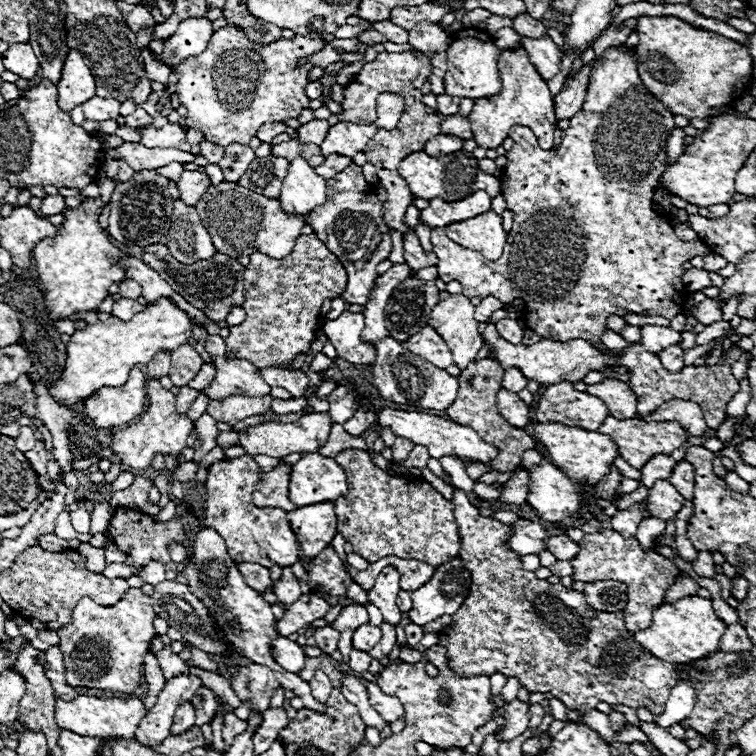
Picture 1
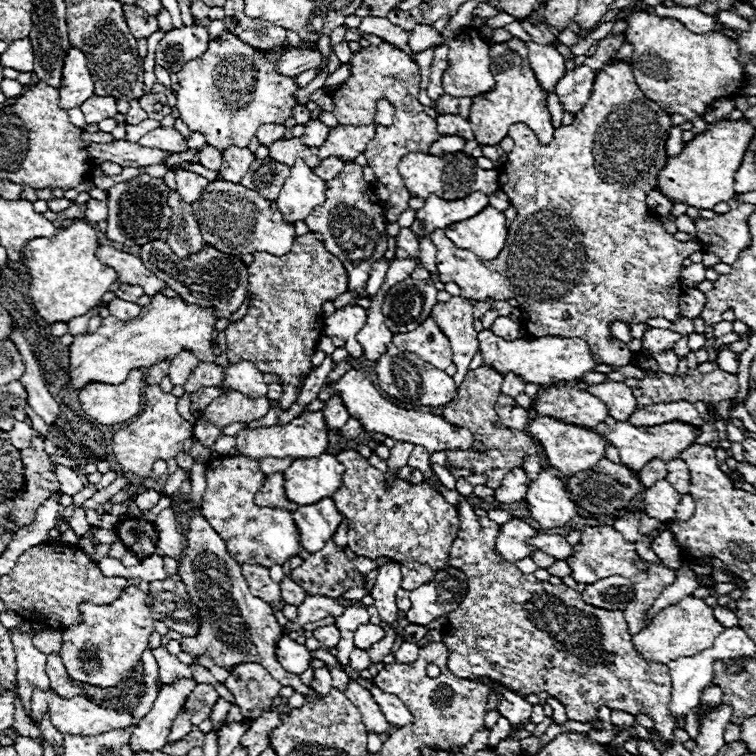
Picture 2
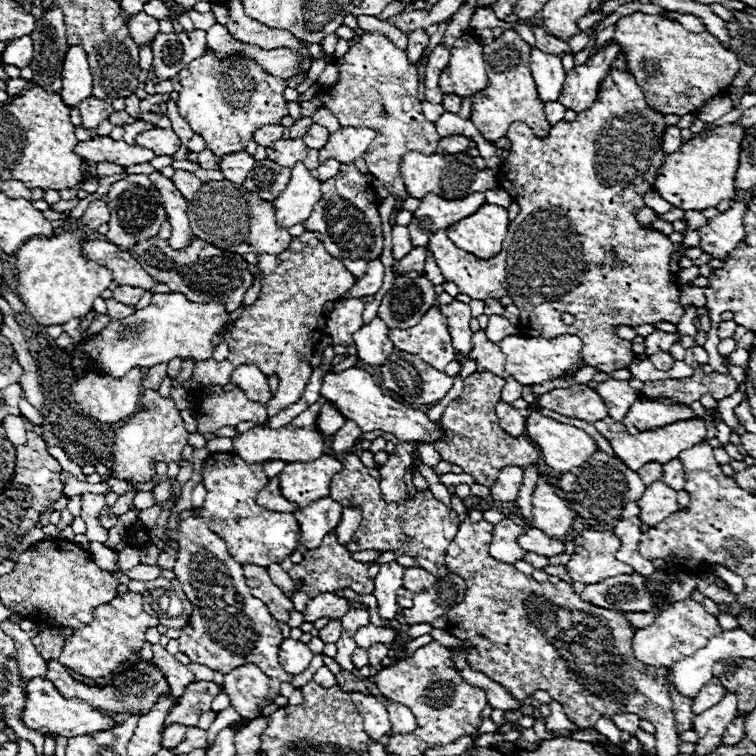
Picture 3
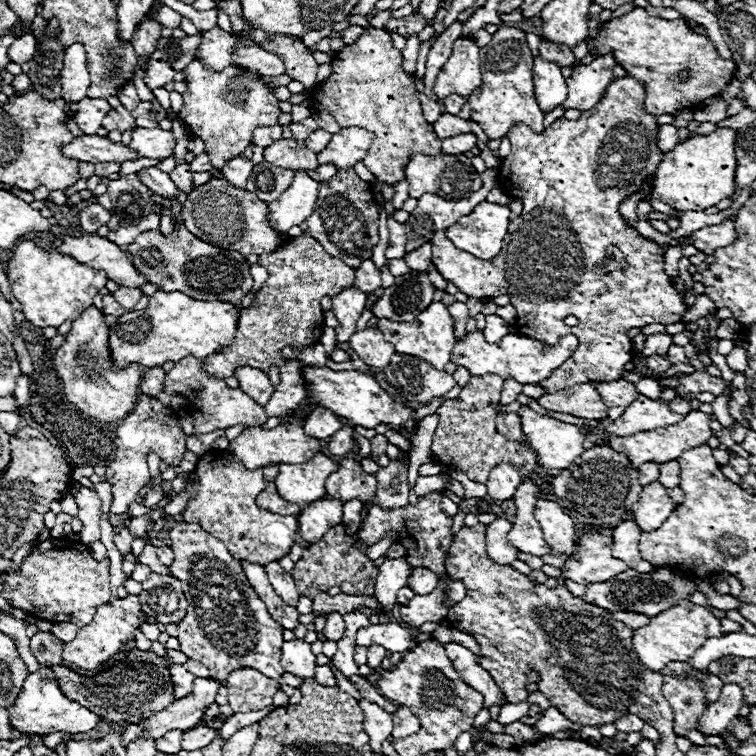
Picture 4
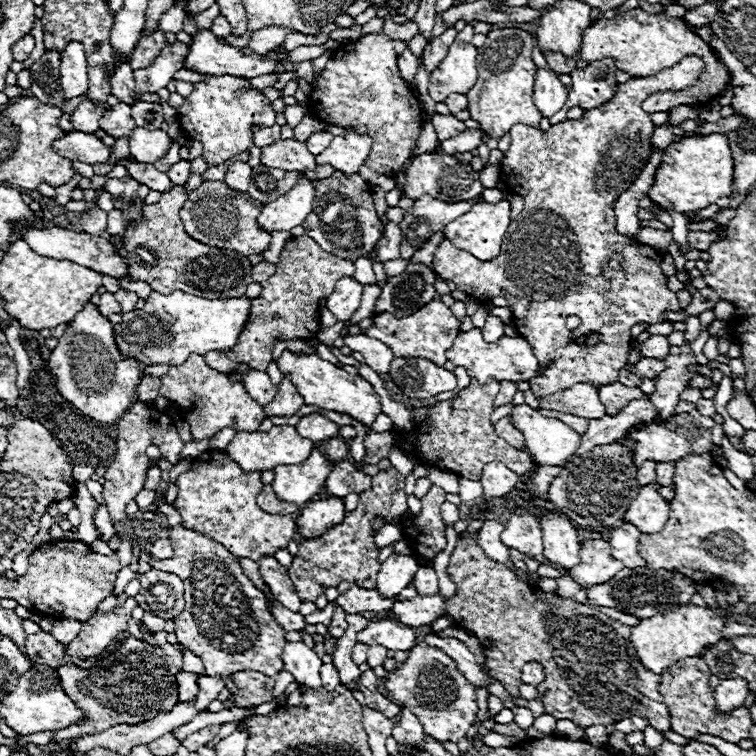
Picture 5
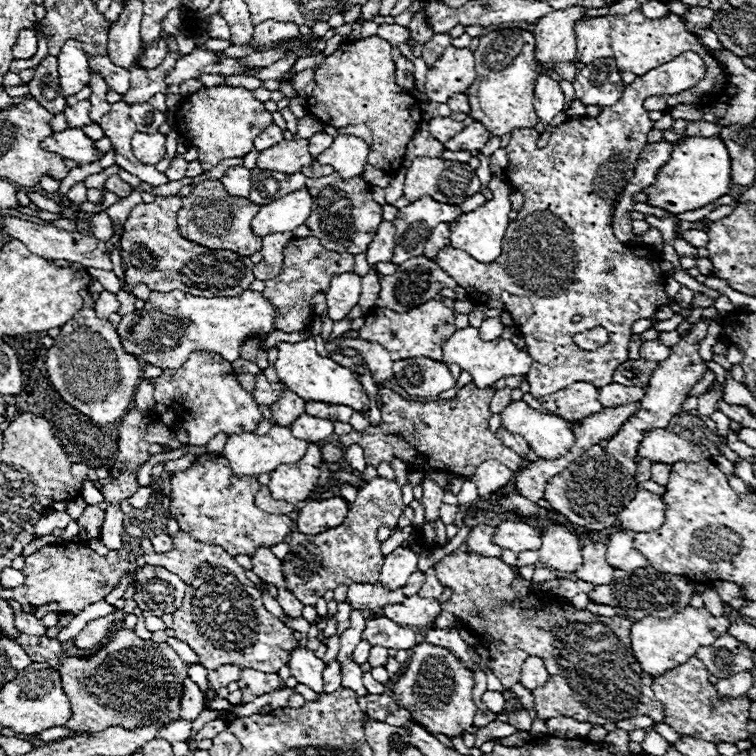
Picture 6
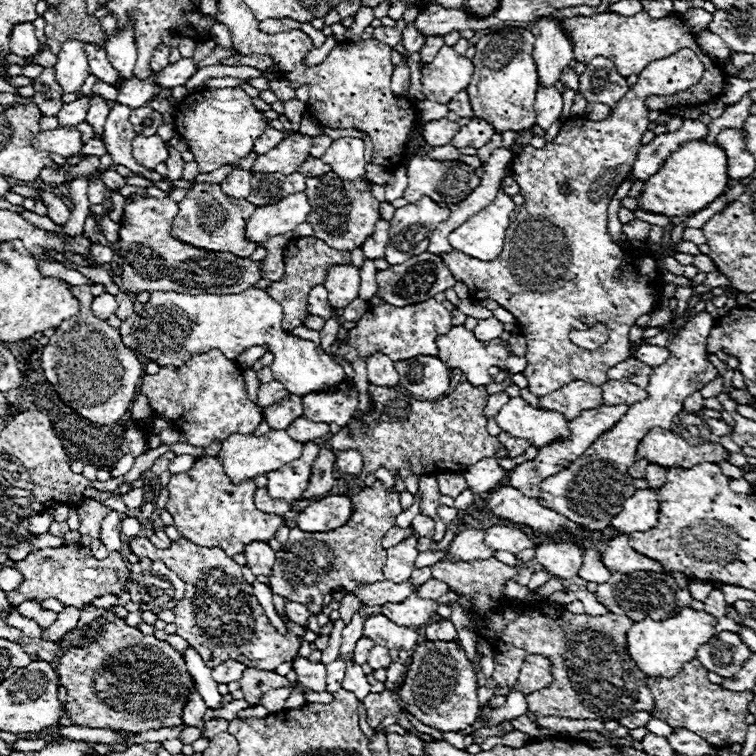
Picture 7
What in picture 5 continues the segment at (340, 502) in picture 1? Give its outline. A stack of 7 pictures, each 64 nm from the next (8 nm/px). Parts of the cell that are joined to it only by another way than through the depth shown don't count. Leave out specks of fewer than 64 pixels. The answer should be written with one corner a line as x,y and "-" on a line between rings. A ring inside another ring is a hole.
344,460
344,462
338,462
334,466
334,470
330,472
328,480
326,480
326,488
330,494
334,496
346,496
350,492
364,492
370,488
370,482
372,478
366,476
364,472
360,472
352,462
-
432,486
422,498
422,514
414,516
410,510
406,510
408,518
406,514
402,516
404,540
408,540
412,554
418,558
418,562
428,562
428,566
432,566
436,554
446,546
446,524
440,516
444,496
446,492
442,488

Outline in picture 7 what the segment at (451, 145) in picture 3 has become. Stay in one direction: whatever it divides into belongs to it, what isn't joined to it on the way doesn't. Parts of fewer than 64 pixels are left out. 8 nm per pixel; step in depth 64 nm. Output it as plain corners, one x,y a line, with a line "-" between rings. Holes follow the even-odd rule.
472,118
466,126
460,128
460,132
452,138
452,146
454,148
482,148
490,142
494,134
494,128
490,128
490,124
486,120
478,120

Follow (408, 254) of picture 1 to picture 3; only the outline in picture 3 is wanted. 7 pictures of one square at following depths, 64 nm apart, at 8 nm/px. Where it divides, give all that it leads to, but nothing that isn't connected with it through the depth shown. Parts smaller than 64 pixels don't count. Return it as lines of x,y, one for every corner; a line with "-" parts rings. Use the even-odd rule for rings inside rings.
392,226
392,258
400,260
402,256
406,256
412,250
412,242
410,242
410,234
406,230
406,226

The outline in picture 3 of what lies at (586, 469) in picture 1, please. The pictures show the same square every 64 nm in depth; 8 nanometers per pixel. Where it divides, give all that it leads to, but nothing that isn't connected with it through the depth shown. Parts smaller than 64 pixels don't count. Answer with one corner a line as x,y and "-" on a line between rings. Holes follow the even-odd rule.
530,410
526,416
526,436
530,438
530,442
534,442
540,448
540,454
542,454
542,460
546,462
546,466
550,466
556,472
568,472
576,466
582,466
590,458
590,454
598,450
596,442
584,430
580,430
572,424
556,422
548,416
542,416
536,410

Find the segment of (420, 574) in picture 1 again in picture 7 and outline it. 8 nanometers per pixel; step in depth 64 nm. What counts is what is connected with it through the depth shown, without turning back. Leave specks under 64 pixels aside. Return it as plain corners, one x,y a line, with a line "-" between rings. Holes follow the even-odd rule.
430,578
428,582
424,582
424,584
420,586
418,596
426,598
426,600
438,600
438,598
440,598
442,594
446,594
446,592
452,592
452,588
450,588
450,586
446,586
446,584
442,584
440,580

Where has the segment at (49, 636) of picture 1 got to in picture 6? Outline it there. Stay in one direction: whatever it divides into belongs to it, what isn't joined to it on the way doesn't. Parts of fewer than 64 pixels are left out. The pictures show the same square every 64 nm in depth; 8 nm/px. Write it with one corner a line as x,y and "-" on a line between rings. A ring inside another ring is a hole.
18,632
18,636
14,640
18,644
22,644
22,648
32,658
32,662
48,662
52,668
58,668
60,656
62,656
62,648
60,648
60,642
56,638
26,636
26,634

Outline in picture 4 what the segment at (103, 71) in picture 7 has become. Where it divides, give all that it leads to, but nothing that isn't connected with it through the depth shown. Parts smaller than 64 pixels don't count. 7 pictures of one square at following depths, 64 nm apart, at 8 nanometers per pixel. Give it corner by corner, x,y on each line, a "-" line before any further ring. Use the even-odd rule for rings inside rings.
132,78
116,92
116,96
118,96
118,100
120,100
122,104
126,104
128,110
134,110
134,108
140,104
140,98
138,98
138,94
136,94
136,86
134,86
134,80
132,80

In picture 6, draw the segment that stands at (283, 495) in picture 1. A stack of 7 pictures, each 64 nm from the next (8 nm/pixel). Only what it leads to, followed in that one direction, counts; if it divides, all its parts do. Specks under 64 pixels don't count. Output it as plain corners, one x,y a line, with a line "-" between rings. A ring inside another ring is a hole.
262,486
258,492
256,492
256,506
268,514
288,514
294,510
294,506
290,502
284,502
284,500
274,500
270,496
270,490
266,486

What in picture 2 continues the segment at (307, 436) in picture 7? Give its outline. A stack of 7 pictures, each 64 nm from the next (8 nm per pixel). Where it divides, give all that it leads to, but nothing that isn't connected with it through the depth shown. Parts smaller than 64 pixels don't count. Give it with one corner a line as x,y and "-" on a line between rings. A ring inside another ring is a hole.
332,396
326,402
326,406
324,406
322,412
324,412
324,420
326,420
328,432
330,430
340,430
346,424
346,420
350,418
350,414
346,412
346,406
342,404
342,400
338,396

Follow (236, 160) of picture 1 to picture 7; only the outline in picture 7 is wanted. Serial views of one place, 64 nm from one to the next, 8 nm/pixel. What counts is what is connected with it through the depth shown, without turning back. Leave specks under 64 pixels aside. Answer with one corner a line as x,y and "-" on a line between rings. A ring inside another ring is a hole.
234,168
232,174
220,184
222,192
230,198
248,198
252,186
250,186
250,178
252,174
248,170
240,170
240,168

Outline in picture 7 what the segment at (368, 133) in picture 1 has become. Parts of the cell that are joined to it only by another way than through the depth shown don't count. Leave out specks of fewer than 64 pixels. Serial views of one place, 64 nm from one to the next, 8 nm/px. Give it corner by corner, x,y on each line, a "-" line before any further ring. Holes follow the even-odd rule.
338,138
322,156
326,164
342,178
342,180
358,180
364,178
366,160
364,160
364,142
358,138

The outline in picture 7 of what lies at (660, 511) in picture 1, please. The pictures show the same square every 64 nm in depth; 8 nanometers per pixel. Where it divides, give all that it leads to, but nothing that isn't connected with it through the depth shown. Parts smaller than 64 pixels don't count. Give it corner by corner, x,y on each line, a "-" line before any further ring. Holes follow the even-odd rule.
636,490
622,506
622,512
614,516
610,528
616,532
646,532
658,522
658,500
654,490

